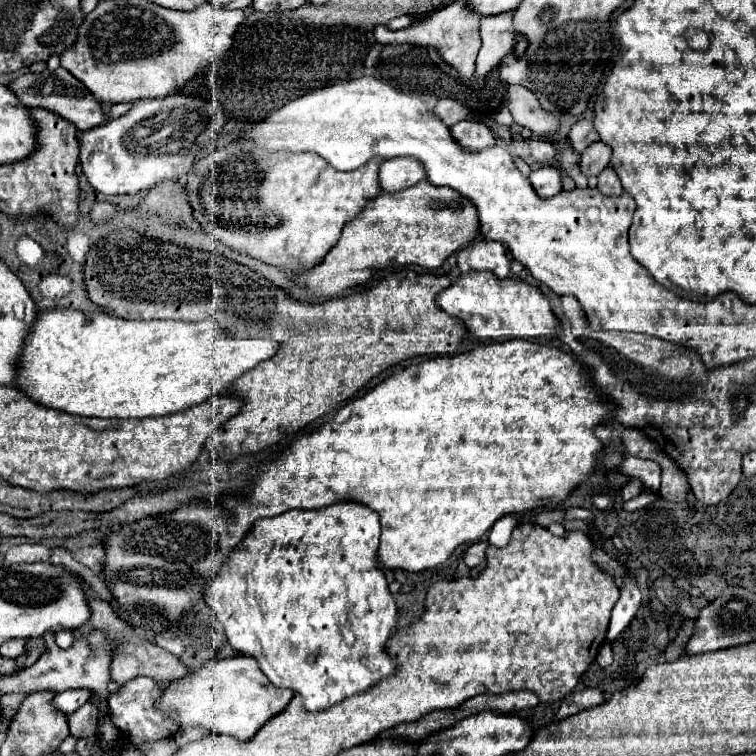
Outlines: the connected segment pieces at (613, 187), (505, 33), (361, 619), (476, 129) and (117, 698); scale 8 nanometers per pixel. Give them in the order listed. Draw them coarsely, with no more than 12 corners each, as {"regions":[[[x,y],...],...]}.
{"regions":[[[612,168],[598,174],[598,190],[608,196],[622,194]],[[512,14],[484,16],[476,74],[512,52]],[[358,502],[252,524],[210,608],[310,712],[396,670]],[[464,120],[450,134],[466,152],[486,150],[496,142],[484,122]],[[132,678],[108,698],[116,748],[172,738],[162,686]]]}

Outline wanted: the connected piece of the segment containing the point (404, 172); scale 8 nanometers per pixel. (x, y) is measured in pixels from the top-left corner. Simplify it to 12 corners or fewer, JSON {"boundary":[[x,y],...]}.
{"boundary":[[390,158],[380,166],[384,192],[404,190],[426,178],[414,158]]}

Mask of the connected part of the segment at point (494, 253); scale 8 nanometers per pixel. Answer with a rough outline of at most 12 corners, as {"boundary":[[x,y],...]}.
{"boundary":[[476,240],[458,252],[458,268],[510,278],[500,242]]}

